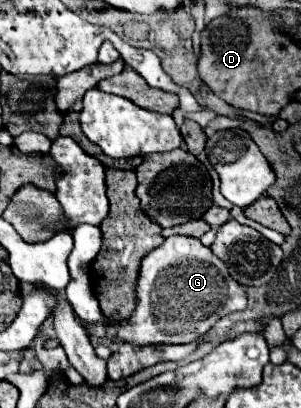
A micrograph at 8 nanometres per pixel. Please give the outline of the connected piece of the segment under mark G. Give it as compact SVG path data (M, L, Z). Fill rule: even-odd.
M168 237L160 247L150 251L142 259L138 289L136 289L138 305L130 315L128 323L120 325L118 337L130 341L134 345L148 345L148 343L190 343L202 335L206 335L216 321L222 317L244 311L246 309L246 291L240 283L236 283L224 263L212 253L210 247L202 245L200 239L194 237Z

